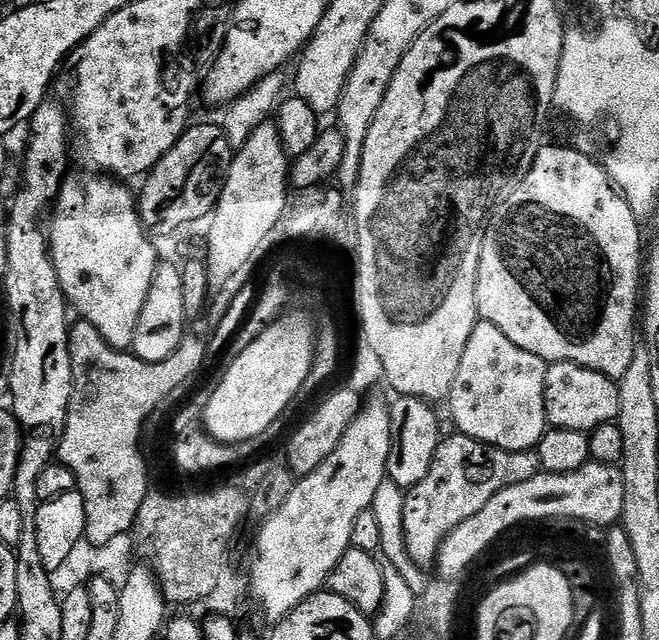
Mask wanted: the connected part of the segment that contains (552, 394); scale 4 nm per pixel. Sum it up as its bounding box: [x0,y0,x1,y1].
[546,364,620,433]

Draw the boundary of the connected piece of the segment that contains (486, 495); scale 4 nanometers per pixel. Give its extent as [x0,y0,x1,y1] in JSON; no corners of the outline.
[404,435,541,569]

